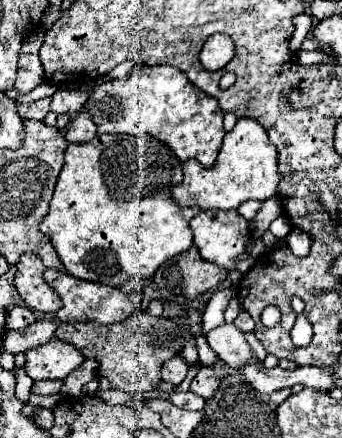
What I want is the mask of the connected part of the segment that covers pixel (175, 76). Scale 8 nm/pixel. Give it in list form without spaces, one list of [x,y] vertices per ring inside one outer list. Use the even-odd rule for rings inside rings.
[[[136,64],[126,78],[96,86],[88,98],[86,110],[92,114],[100,134],[150,134],[168,144],[182,162],[194,158],[204,168],[214,164],[226,134],[222,128],[224,114],[216,98],[204,94],[198,86],[192,86],[186,74],[172,66]]]

